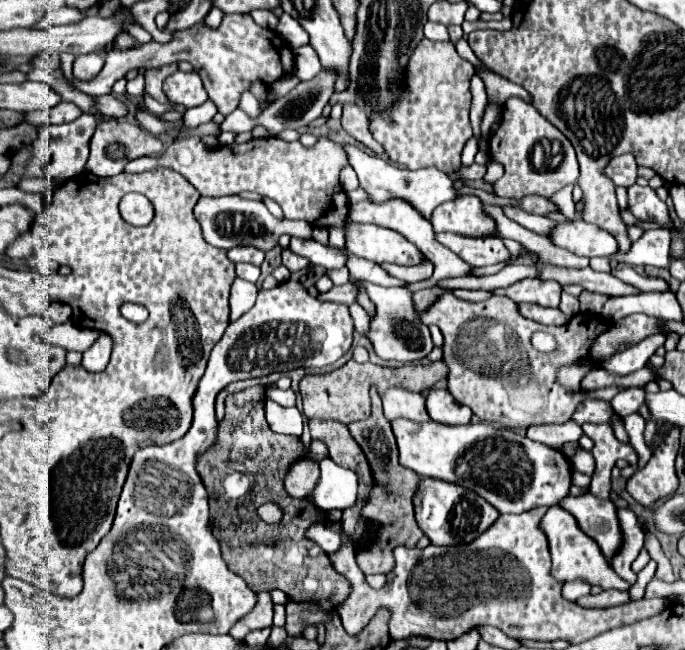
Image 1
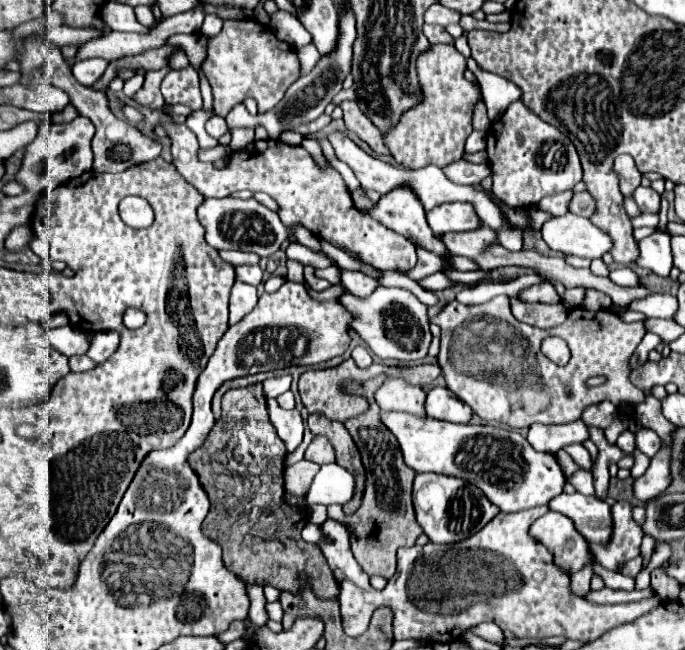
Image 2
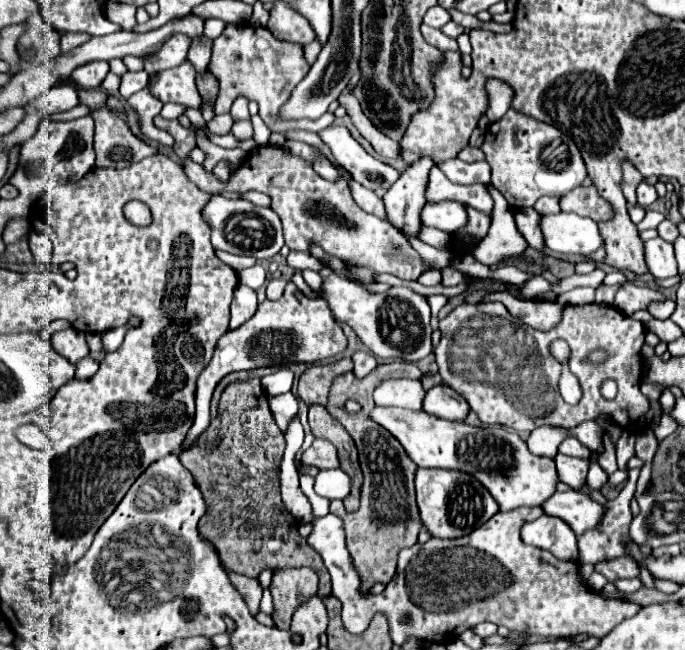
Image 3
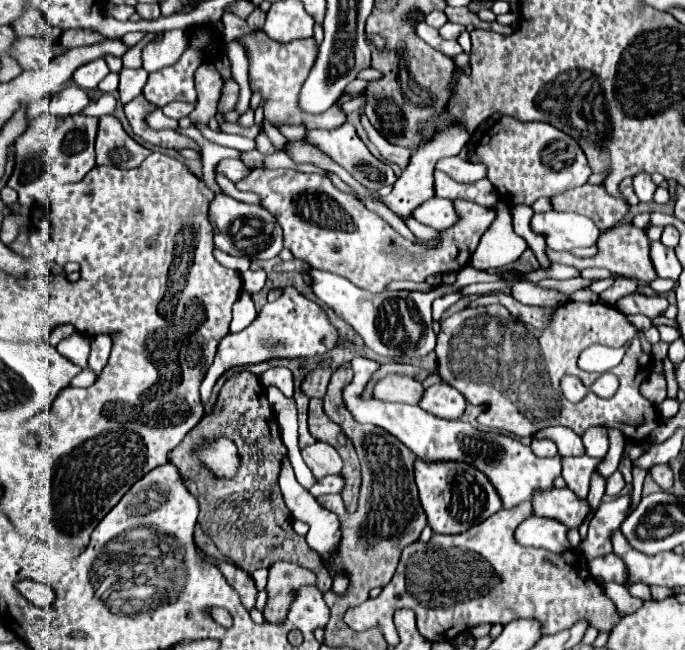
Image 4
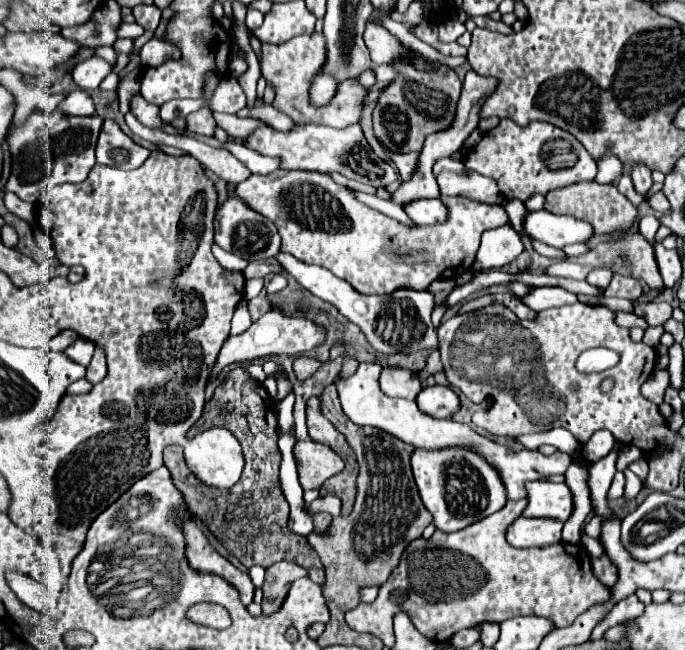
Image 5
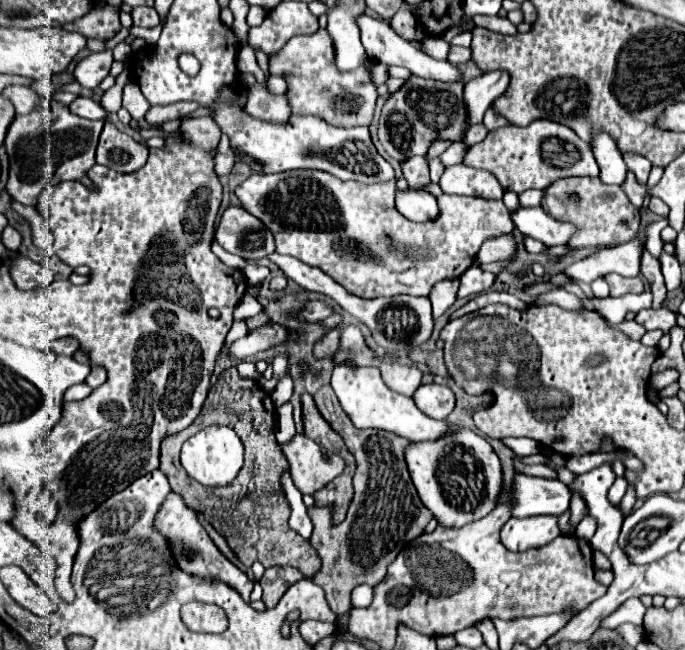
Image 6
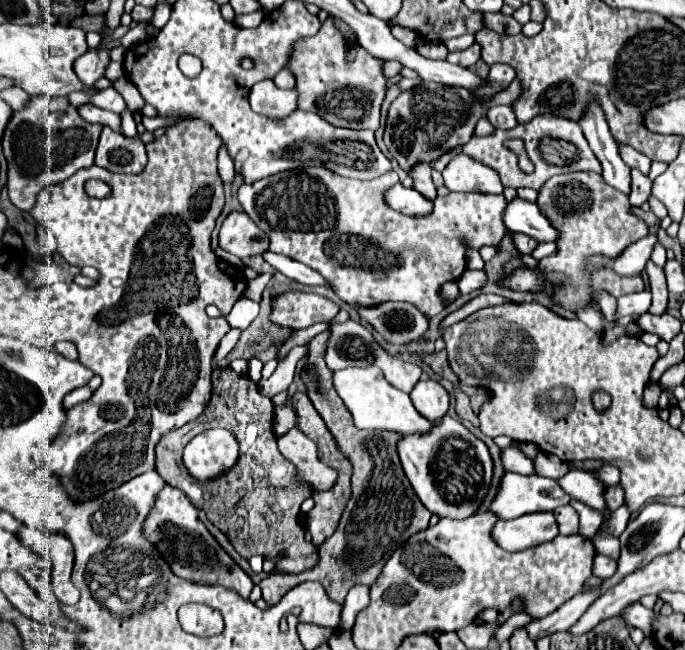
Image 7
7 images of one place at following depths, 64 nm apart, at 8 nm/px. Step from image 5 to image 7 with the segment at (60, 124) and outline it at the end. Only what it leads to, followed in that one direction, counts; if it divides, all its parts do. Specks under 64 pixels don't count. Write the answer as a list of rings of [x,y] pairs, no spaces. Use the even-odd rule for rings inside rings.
[[[32,96],[6,124],[2,150],[8,162],[8,194],[16,208],[32,210],[42,188],[58,184],[80,168],[92,166],[102,132],[100,124],[86,122],[64,96]]]

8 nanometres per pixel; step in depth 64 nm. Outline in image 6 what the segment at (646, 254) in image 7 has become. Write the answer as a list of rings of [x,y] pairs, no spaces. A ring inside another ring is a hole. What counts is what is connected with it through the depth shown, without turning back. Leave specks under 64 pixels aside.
[[[638,236],[626,244],[600,248],[590,256],[570,264],[564,272],[584,284],[590,284],[598,276],[616,272],[620,276],[638,276],[640,274],[640,256],[646,248],[646,236]]]

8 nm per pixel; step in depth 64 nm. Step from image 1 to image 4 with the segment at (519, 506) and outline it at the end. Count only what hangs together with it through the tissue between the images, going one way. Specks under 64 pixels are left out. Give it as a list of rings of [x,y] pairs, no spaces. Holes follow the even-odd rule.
[[[354,358],[352,360],[352,370],[354,378],[352,382],[344,388],[344,404],[352,418],[360,424],[374,424],[384,430],[388,430],[392,436],[396,436],[404,446],[408,446],[416,456],[426,458],[426,460],[464,460],[480,468],[494,488],[498,490],[504,508],[514,508],[520,502],[532,500],[534,490],[538,488],[552,488],[554,478],[560,476],[562,472],[562,456],[556,454],[554,458],[540,458],[536,456],[530,446],[522,444],[516,438],[502,436],[498,432],[480,432],[472,428],[470,424],[462,420],[444,420],[438,416],[432,416],[424,412],[420,406],[410,406],[410,404],[392,404],[384,400],[372,398],[362,398],[362,392],[366,384],[370,382],[372,374],[380,368],[378,362],[366,360],[366,358]]]

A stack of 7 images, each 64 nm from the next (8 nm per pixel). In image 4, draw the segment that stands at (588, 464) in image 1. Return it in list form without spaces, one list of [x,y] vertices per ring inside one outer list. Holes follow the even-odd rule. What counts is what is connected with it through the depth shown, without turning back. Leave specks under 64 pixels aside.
[[[552,426],[552,428],[544,428],[540,430],[536,436],[532,438],[546,438],[552,440],[558,446],[558,452],[562,456],[580,456],[584,454],[584,446],[582,446],[582,438],[572,432],[570,428],[562,428],[562,426]]]

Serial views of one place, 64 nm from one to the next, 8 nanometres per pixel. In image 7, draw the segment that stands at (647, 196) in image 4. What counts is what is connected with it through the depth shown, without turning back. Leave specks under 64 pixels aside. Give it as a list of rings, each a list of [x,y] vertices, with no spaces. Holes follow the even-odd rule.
[[[618,144],[618,152],[620,158],[630,166],[630,168],[638,168],[640,172],[648,172],[650,170],[650,158],[646,158],[642,152],[634,150],[628,144]]]

